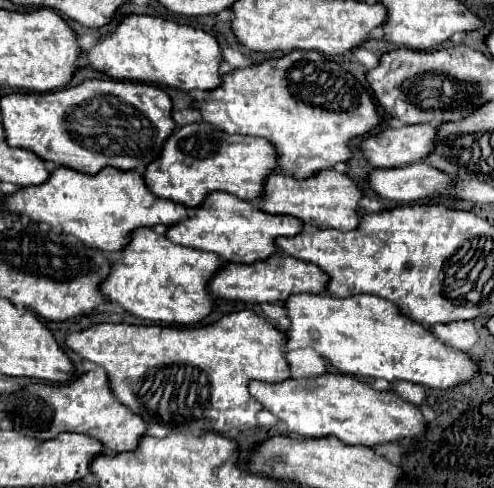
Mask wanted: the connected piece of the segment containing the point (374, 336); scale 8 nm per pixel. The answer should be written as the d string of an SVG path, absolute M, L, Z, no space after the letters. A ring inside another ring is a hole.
M292 294L290 300L284 302L286 314L290 318L288 342L286 350L308 348L312 346L326 362L330 362L342 374L368 376L368 378L386 378L392 380L408 380L414 384L424 384L430 388L454 388L456 384L472 378L478 372L478 362L468 358L464 352L444 346L428 328L416 324L408 316L400 314L400 310L382 298L370 294L358 294L354 298L332 298L326 294ZM312 332L318 336L312 338Z

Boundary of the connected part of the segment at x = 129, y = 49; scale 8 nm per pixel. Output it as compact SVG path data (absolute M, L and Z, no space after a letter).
M124 14L108 36L102 36L94 48L82 50L82 54L94 70L116 80L164 84L180 90L212 90L220 86L218 64L222 56L216 38L204 30L164 18Z

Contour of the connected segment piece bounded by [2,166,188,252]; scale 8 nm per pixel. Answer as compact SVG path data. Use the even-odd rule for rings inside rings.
M56 166L46 184L18 188L4 198L2 210L18 216L26 214L34 222L44 222L48 226L60 226L62 232L76 236L86 248L104 252L122 250L134 228L150 228L156 224L170 226L188 216L182 204L152 194L144 184L142 174L136 170L102 168L98 174L82 174L66 166Z

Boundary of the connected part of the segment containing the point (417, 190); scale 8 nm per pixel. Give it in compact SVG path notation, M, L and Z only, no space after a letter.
M424 162L398 168L374 168L366 176L366 182L382 200L400 204L426 200L436 194L452 194L450 186L454 184L454 180L444 172Z

